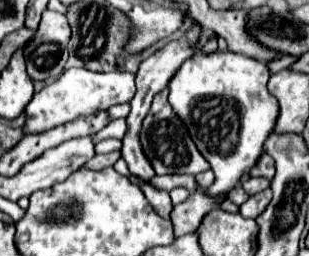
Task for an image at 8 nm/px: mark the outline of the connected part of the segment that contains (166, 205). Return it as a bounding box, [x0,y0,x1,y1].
[129,176,173,219]

